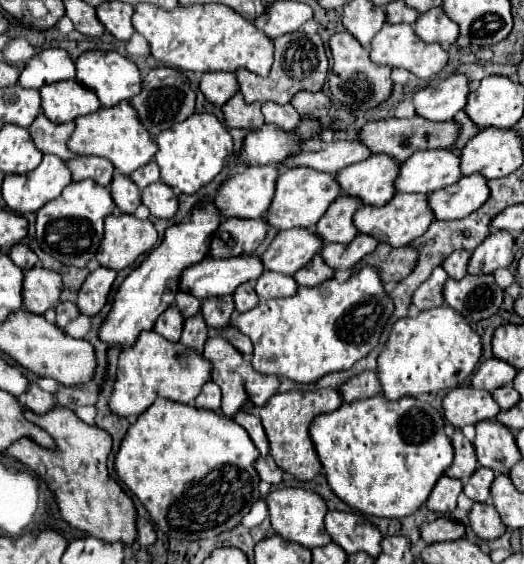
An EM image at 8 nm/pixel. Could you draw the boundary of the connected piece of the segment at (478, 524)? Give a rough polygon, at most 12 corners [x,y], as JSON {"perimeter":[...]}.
{"perimeter":[[491,502],[469,512],[473,532],[497,540],[507,530]]}

